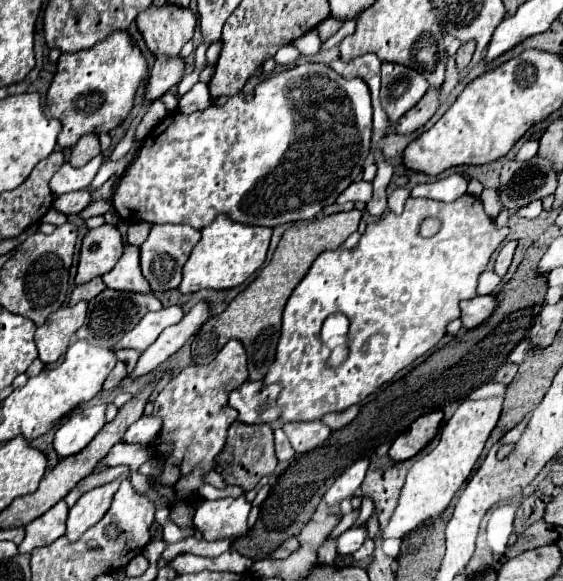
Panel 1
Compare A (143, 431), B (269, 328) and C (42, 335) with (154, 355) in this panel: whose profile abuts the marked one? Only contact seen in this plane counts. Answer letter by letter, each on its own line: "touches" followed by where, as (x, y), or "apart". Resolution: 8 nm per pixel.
A: apart
B: touches (199, 327)
C: apart

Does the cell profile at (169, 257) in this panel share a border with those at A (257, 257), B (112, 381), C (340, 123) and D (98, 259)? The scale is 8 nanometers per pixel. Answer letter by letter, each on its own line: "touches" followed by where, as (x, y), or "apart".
A: touches (187, 259)
B: apart
C: touches (178, 223)
D: apart

